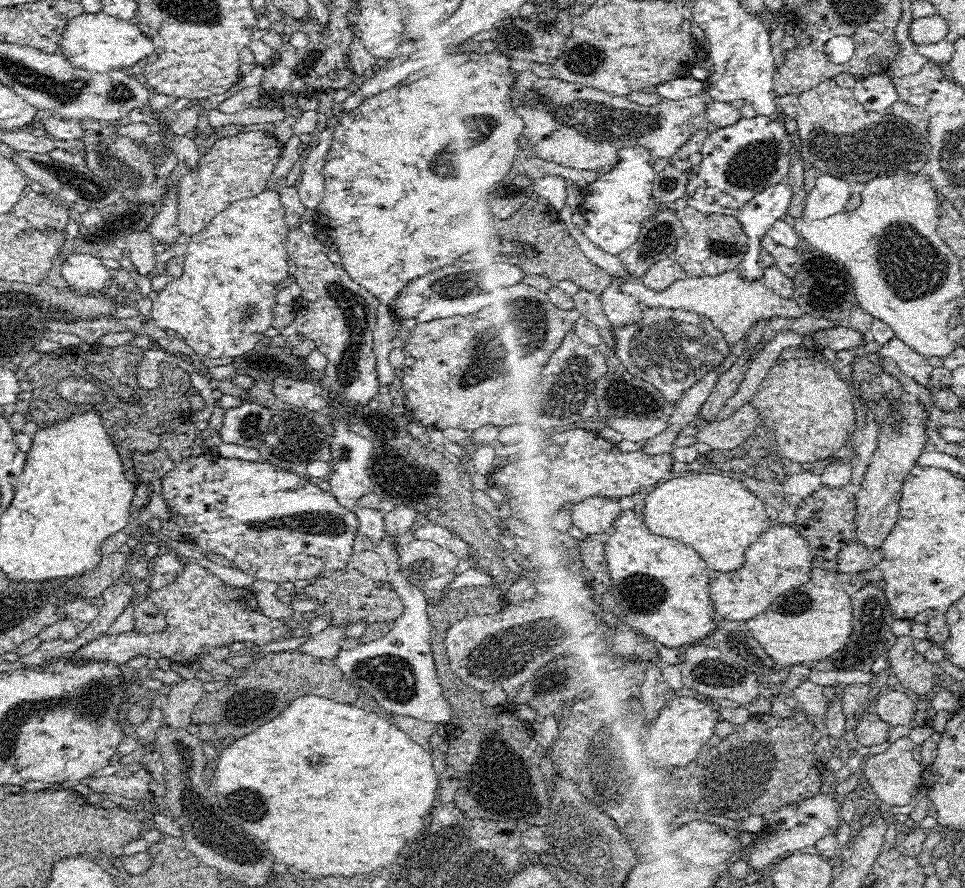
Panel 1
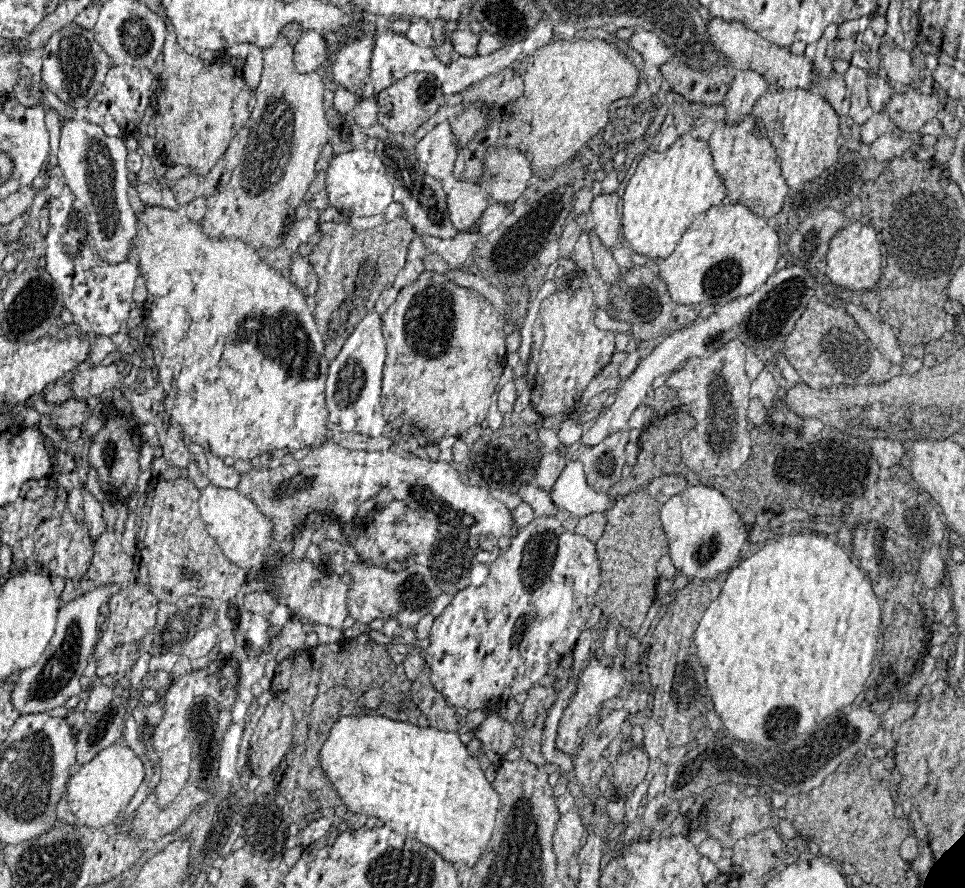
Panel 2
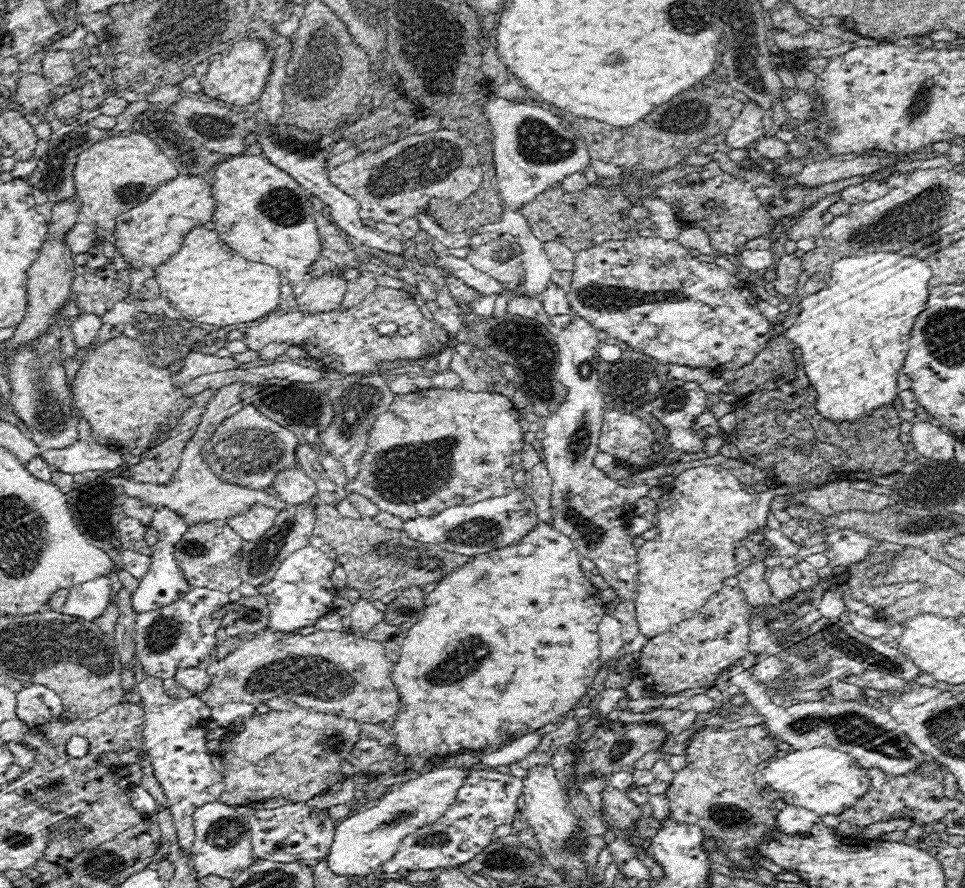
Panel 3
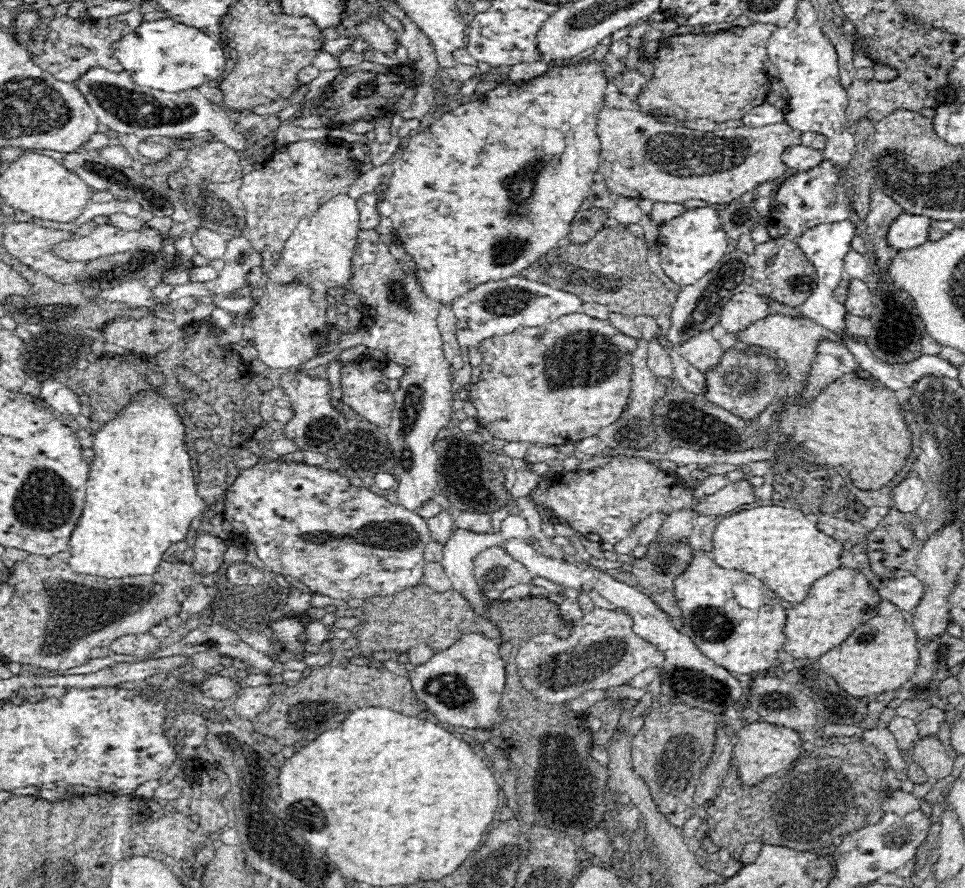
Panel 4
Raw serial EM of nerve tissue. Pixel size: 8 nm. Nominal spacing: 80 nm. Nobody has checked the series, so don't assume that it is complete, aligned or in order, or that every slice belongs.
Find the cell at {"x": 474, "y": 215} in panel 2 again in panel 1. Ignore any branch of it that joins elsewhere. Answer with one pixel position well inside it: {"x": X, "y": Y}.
{"x": 620, "y": 309}

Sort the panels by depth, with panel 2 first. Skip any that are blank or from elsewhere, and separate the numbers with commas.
2, 4, 3, 1

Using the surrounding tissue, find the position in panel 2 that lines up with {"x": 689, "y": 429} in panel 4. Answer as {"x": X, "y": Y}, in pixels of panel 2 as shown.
{"x": 531, "y": 243}

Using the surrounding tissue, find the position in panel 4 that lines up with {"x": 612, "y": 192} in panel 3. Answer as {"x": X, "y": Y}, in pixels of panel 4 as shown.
{"x": 381, "y": 644}

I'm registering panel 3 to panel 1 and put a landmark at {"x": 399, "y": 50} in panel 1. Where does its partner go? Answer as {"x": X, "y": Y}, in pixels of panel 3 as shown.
{"x": 523, "y": 766}

